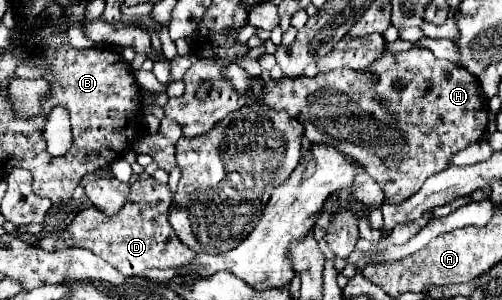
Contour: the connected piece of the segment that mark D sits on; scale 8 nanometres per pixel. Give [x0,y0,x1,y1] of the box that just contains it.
[38,178,196,276]

